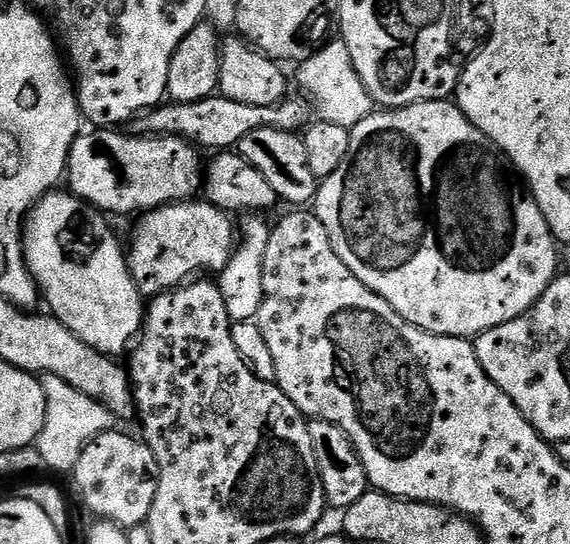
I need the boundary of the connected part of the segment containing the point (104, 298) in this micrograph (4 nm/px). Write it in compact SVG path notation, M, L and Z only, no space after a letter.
M58 188L43 196L24 219L22 253L26 255L26 266L30 270L32 282L42 289L50 305L49 313L98 353L122 356L131 349L142 329L144 299L130 275L127 251L123 243L122 246L118 243L117 236L106 223L109 222L107 215L101 210L87 209L86 227L83 230L70 230L70 225L77 220L81 210L84 210L84 203L65 189Z

